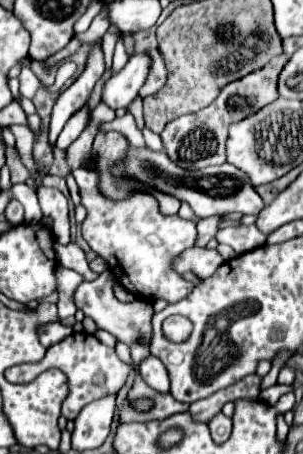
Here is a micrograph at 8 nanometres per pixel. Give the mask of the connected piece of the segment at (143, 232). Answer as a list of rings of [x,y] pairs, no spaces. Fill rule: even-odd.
[[[73,171],[73,177],[81,189],[81,203],[87,209],[87,217],[83,221],[83,239],[89,243],[89,247],[105,259],[105,263],[109,265],[111,273],[115,275],[115,279],[133,295],[137,297],[145,297],[147,301],[157,301],[157,299],[165,299],[167,303],[177,303],[181,299],[185,299],[185,295],[189,295],[189,291],[193,291],[193,283],[185,281],[177,271],[173,271],[173,261],[189,247],[195,247],[197,241],[197,225],[189,219],[181,219],[179,215],[163,215],[159,211],[159,203],[153,195],[147,195],[143,191],[135,191],[131,193],[127,199],[119,199],[113,201],[109,197],[105,197],[99,191],[99,171]]]

